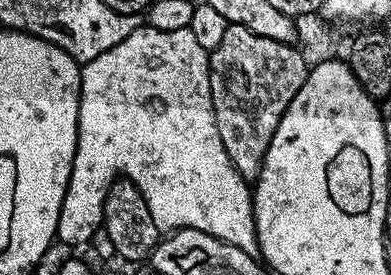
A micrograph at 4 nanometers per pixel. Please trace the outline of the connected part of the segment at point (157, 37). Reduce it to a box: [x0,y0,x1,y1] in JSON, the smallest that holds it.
[57,25,257,256]

